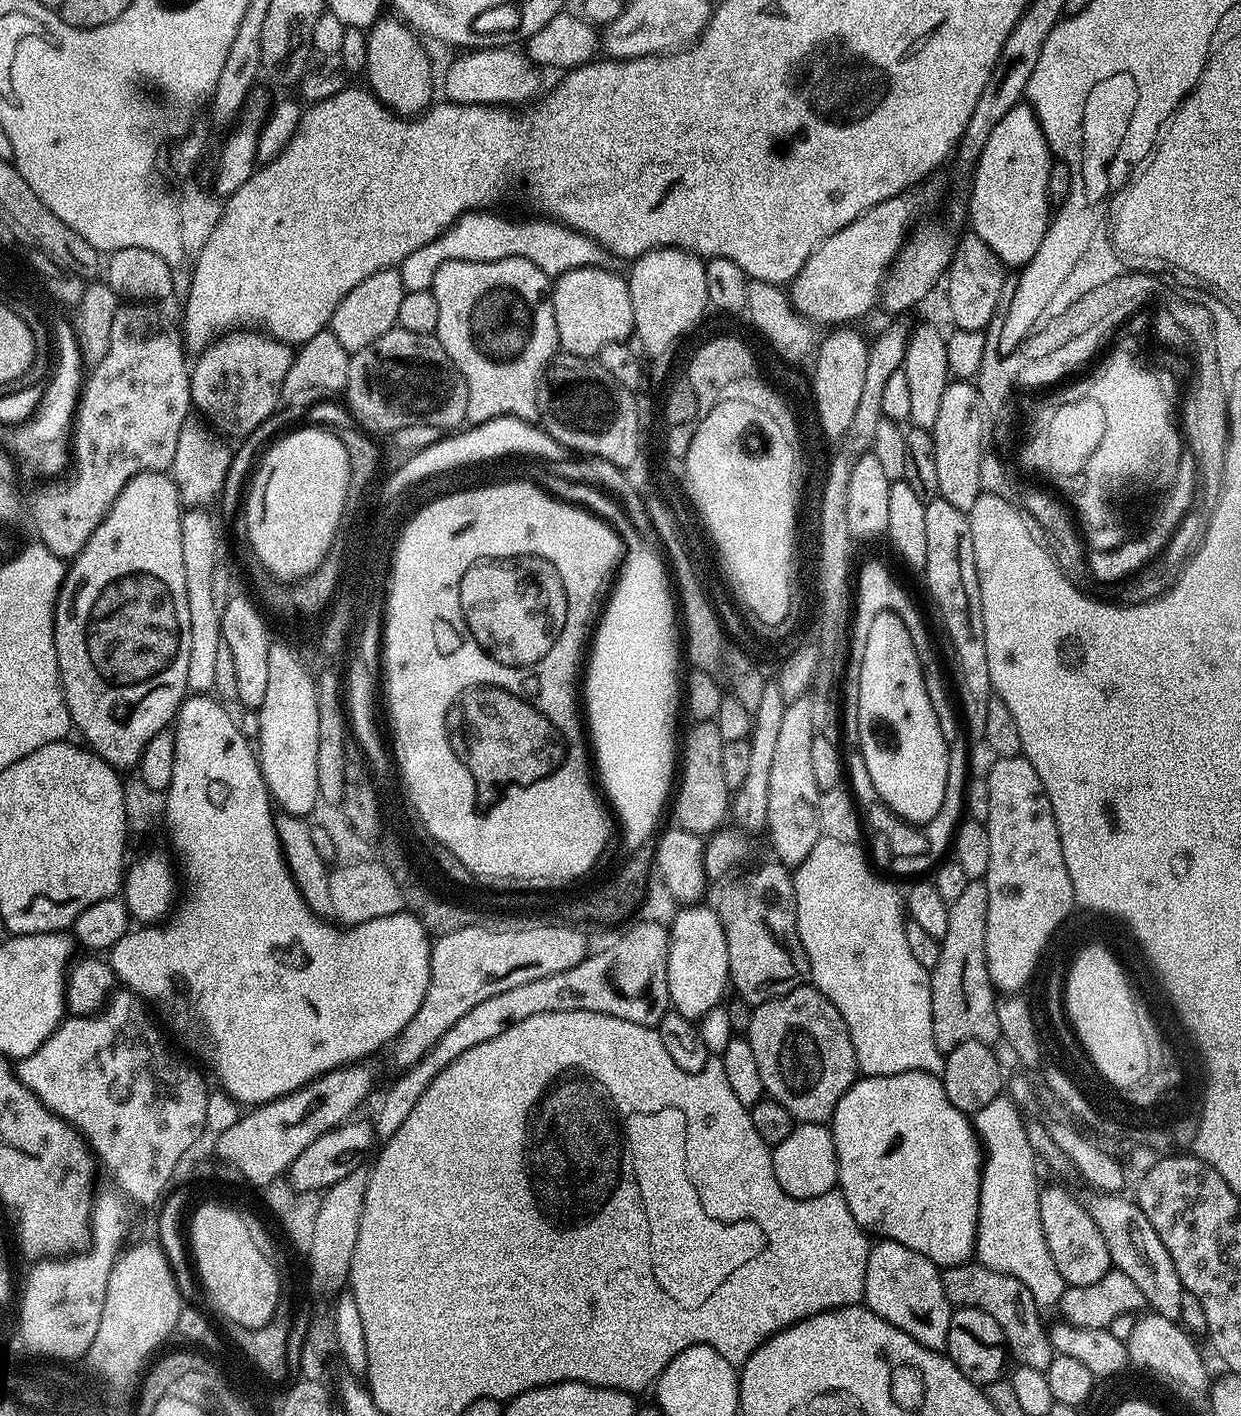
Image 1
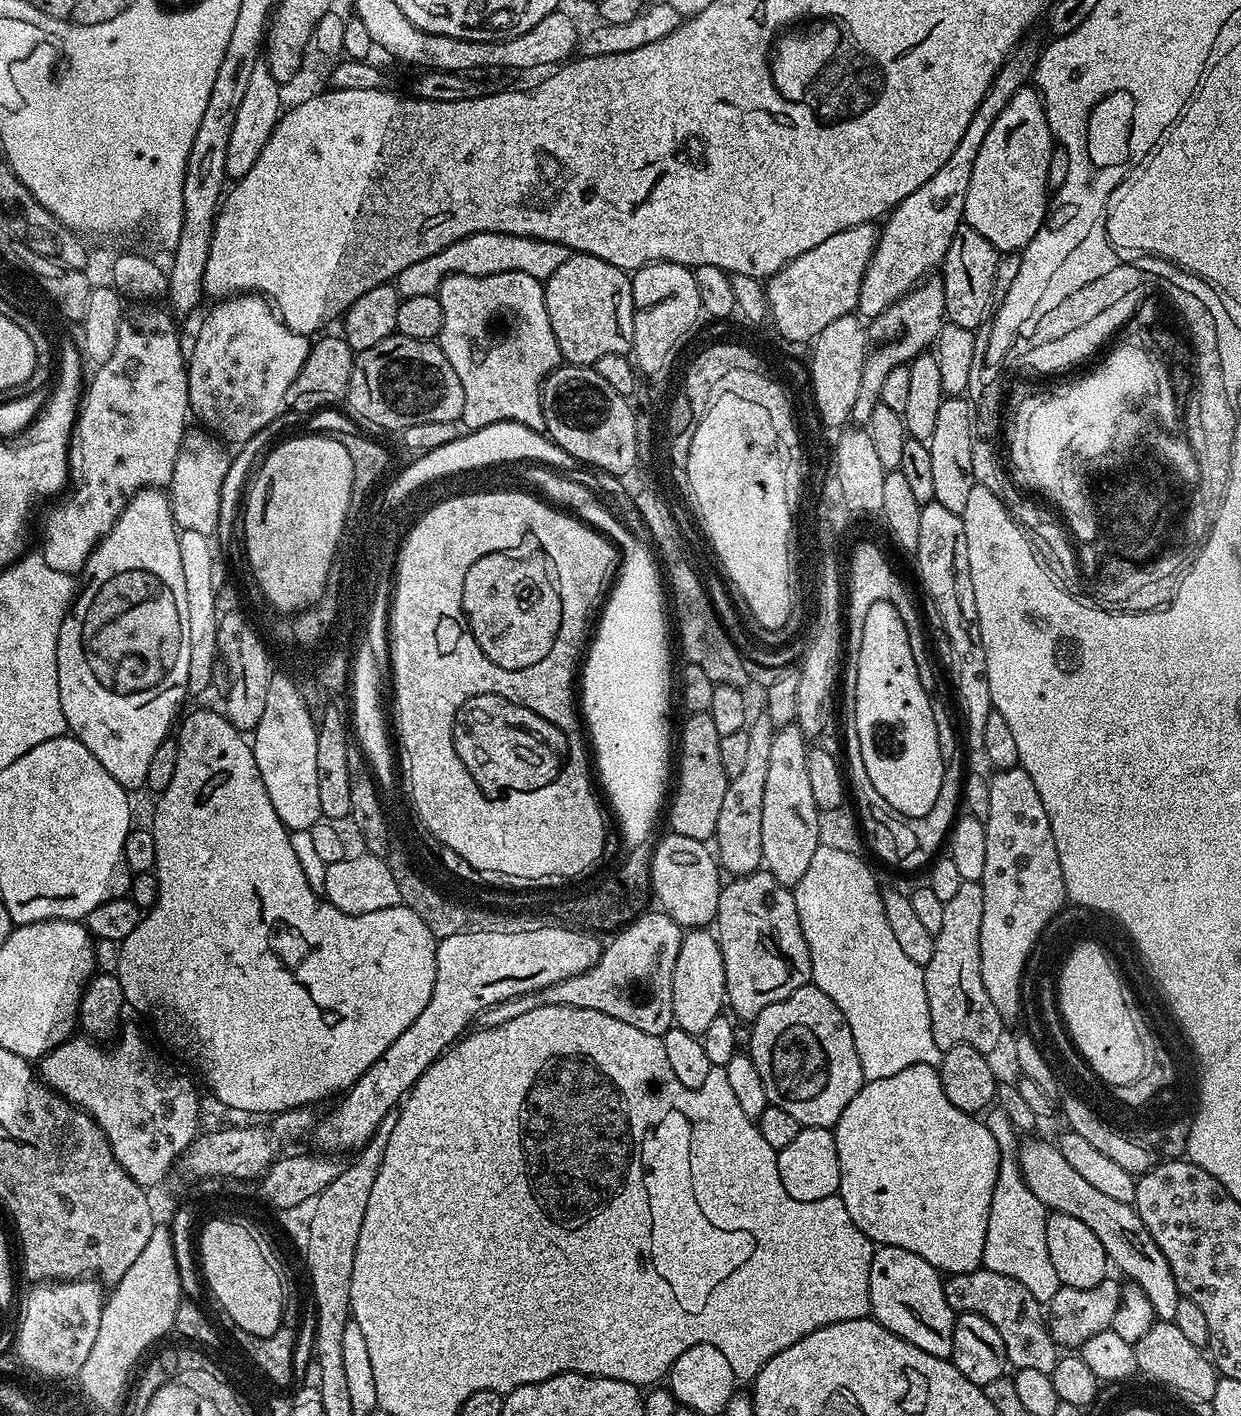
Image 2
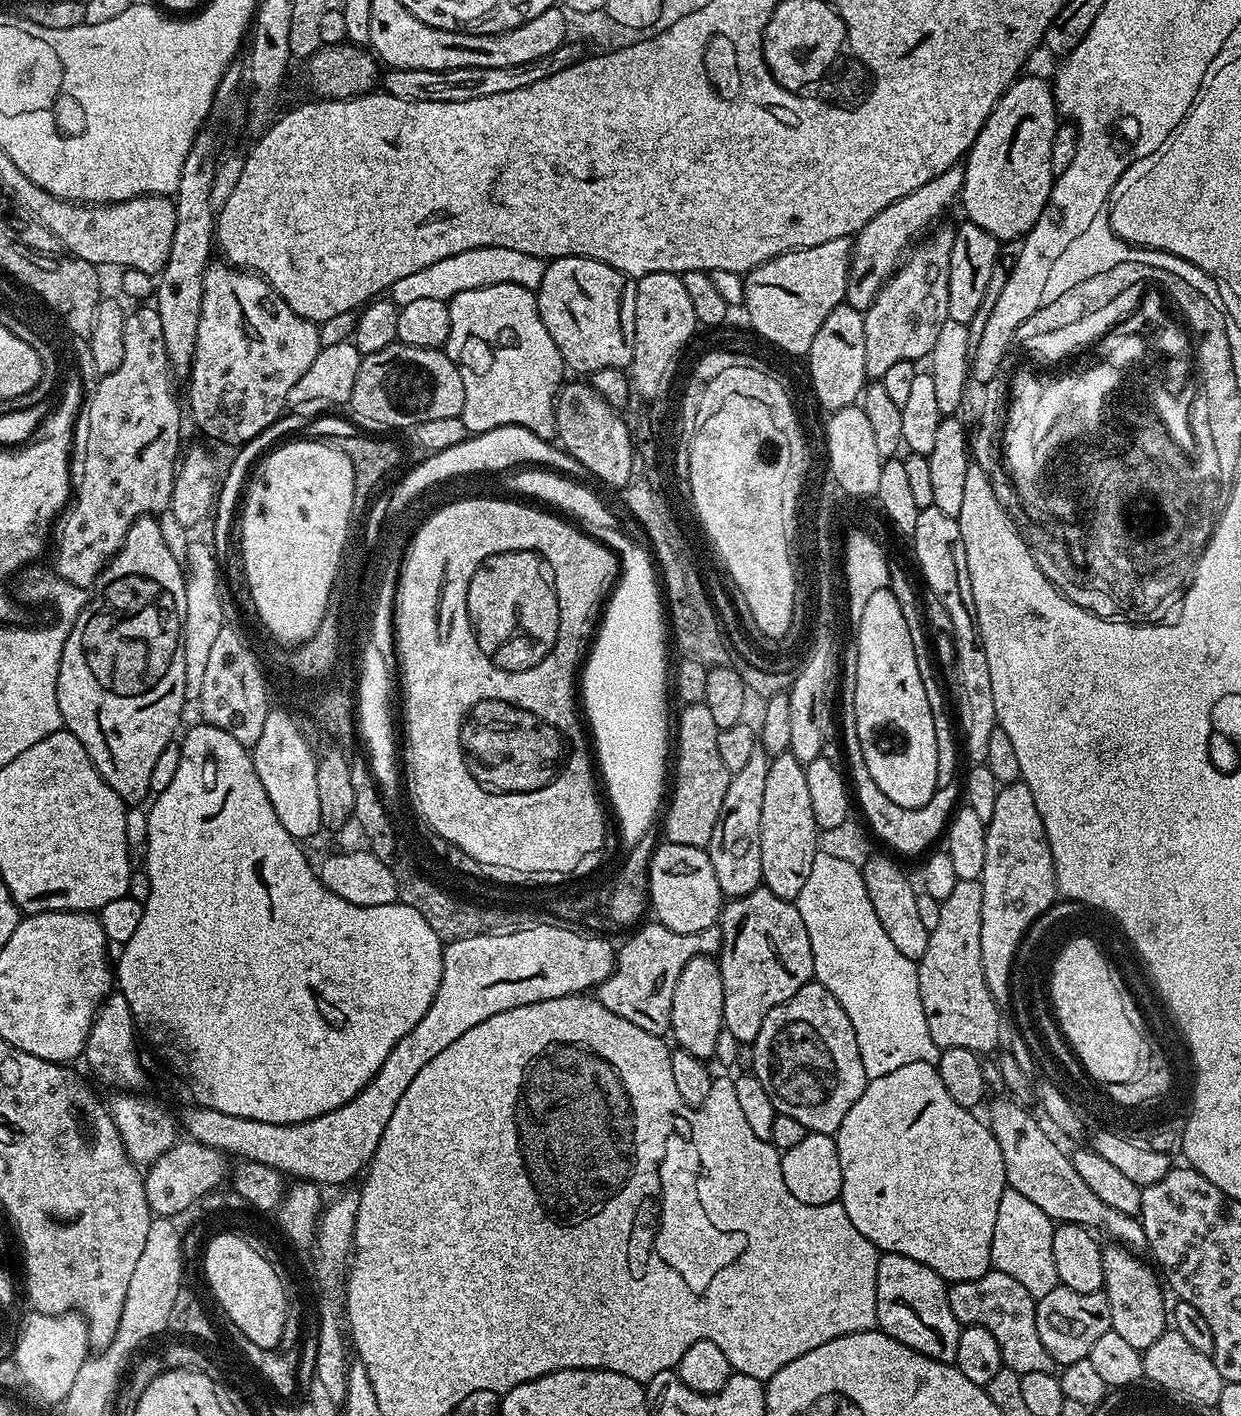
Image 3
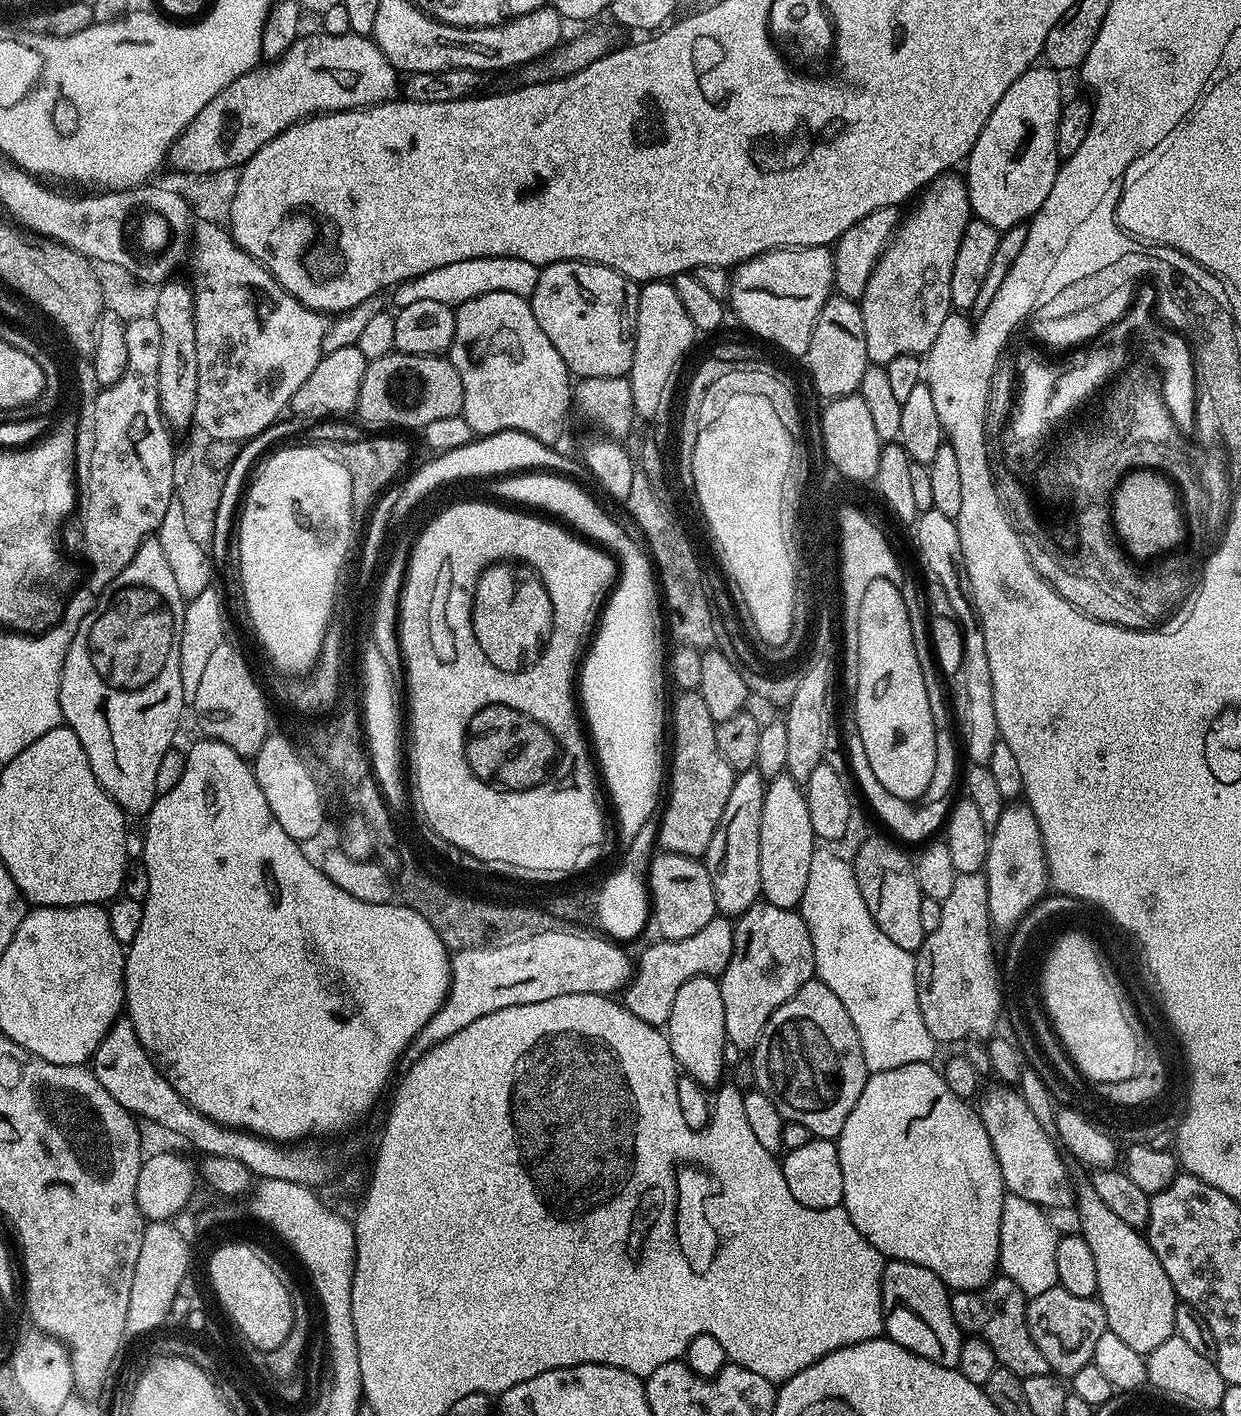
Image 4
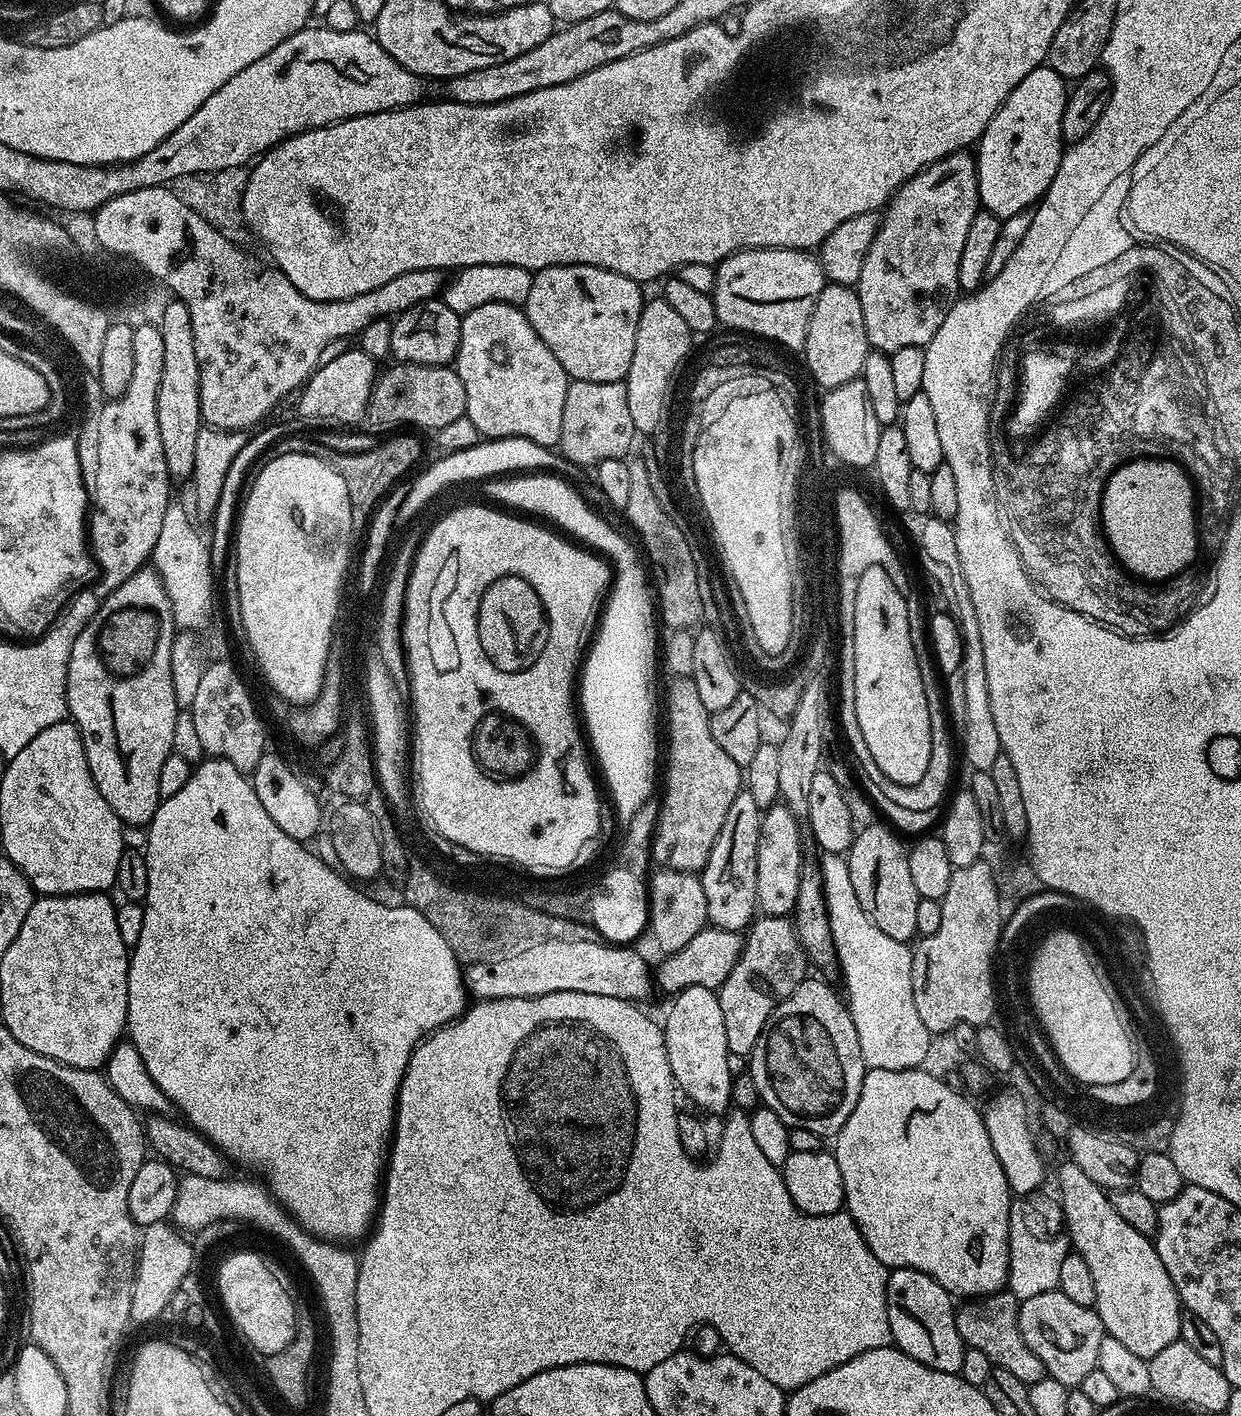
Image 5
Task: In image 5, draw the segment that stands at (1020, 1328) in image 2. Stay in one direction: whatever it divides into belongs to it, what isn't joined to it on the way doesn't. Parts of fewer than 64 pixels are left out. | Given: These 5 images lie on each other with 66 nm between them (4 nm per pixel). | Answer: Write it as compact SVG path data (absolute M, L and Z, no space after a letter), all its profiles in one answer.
M1007 1290L994 1292L990 1296L969 1299L956 1309L958 1334L967 1347L982 1350L982 1354L990 1358L993 1368L1010 1370L1010 1374L1015 1374L1027 1385L1042 1382L1042 1378L1048 1375L1048 1371L1046 1366L1042 1366L1038 1354L1034 1354L1034 1350L1030 1350L1030 1346L1026 1346L1026 1341L1022 1339L1022 1330L1018 1330L1019 1313L1020 1301Z

